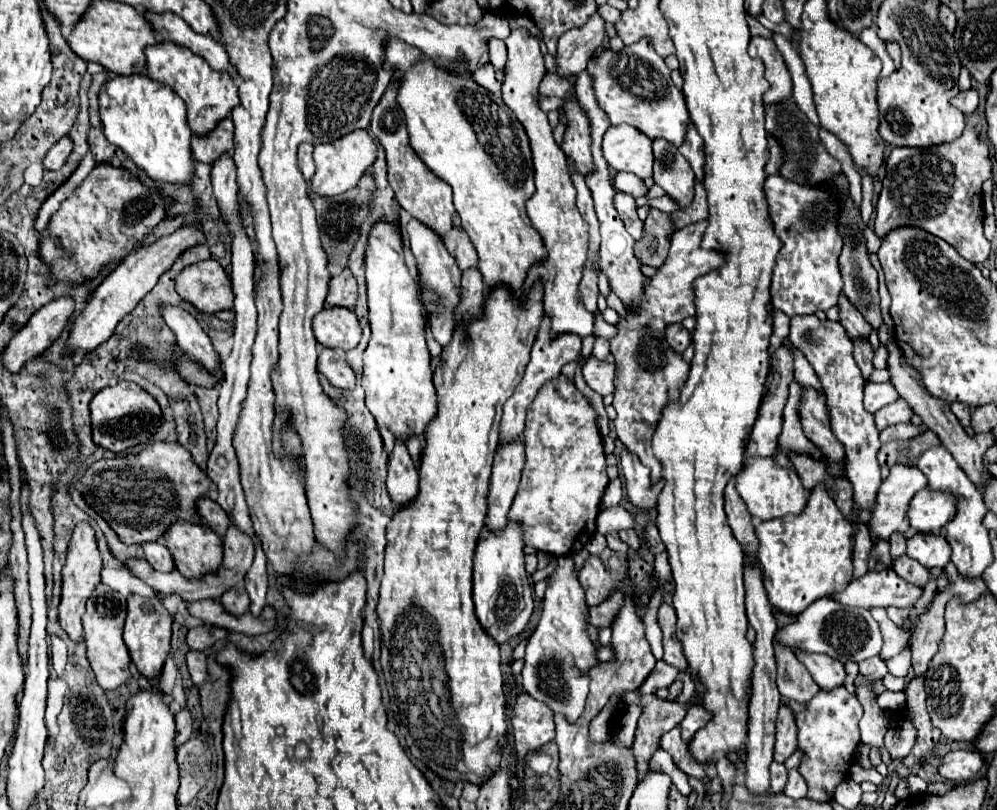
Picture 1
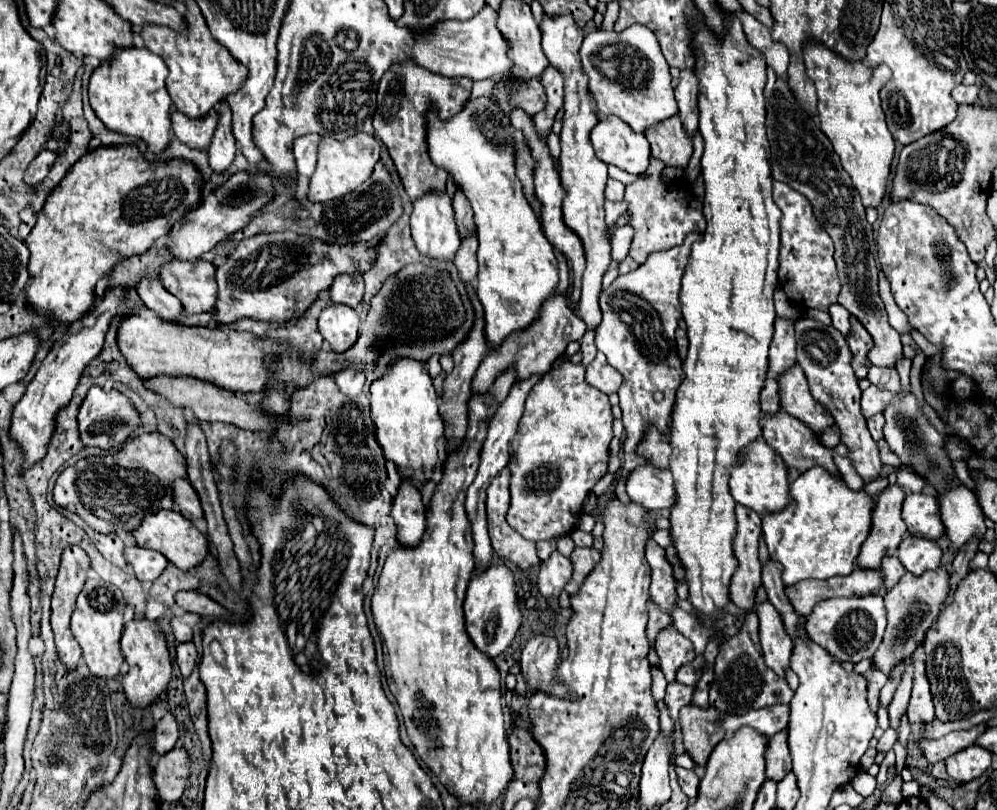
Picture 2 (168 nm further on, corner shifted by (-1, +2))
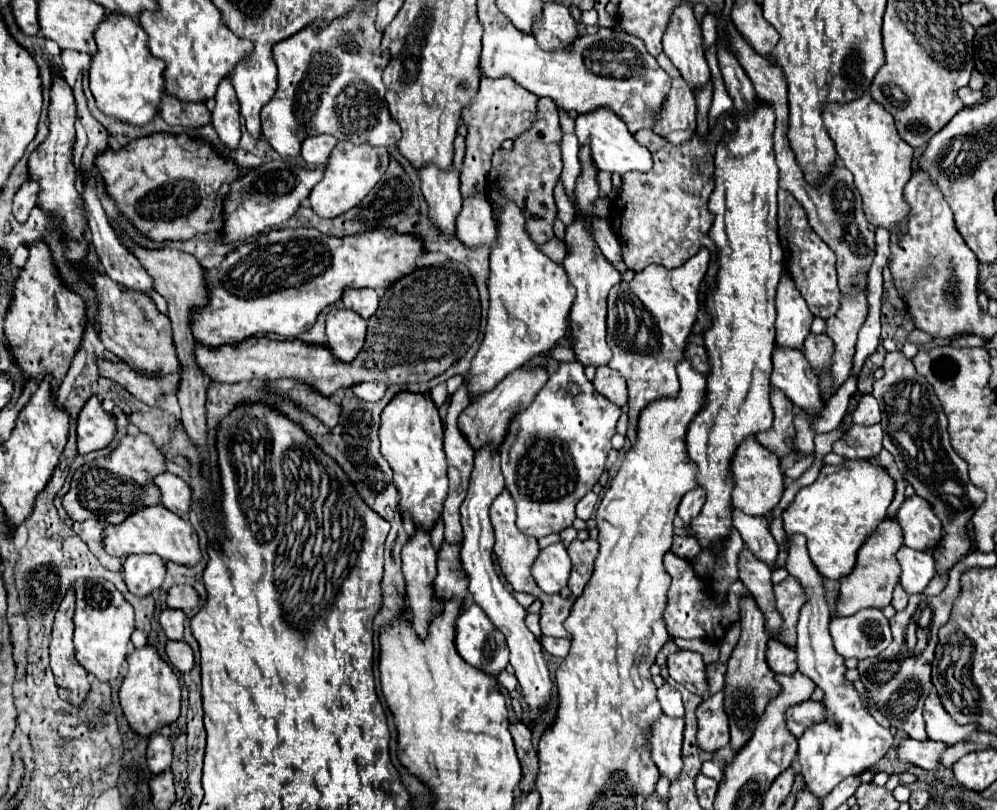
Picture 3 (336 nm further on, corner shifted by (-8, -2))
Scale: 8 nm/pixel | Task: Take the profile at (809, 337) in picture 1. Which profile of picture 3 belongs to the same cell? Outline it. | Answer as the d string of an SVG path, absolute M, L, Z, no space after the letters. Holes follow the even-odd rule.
M809 334L805 340L805 358L813 366L815 372L829 366L833 354L833 342L825 334Z

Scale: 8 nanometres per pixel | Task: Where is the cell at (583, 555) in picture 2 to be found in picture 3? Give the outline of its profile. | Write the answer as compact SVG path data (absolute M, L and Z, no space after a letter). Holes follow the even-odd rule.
M575 538L569 546L567 546L567 554L571 558L571 576L569 576L569 588L573 592L573 596L579 596L585 588L585 584L591 578L593 572L593 560L597 556L597 540L579 540Z

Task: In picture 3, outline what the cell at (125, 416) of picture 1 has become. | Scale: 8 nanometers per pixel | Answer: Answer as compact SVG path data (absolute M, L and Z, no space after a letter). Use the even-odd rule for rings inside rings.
M91 396L77 418L77 452L89 454L105 448L115 434L115 418L101 408L101 400Z

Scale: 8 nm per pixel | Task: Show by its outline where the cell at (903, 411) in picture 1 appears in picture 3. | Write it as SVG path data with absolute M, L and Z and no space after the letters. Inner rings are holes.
M853 424L847 434L837 440L833 444L833 452L843 456L843 458L853 458L853 460L861 460L861 458L877 458L881 452L881 438L883 438L883 430L881 426L857 426Z

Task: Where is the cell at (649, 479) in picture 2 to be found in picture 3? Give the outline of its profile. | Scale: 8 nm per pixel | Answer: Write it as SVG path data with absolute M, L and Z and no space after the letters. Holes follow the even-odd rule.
M701 486L695 488L695 490L691 490L689 494L685 494L685 498L679 504L679 512L677 514L685 522L685 528L691 536L694 535L690 529L691 520L701 512L703 504L705 504L705 490Z

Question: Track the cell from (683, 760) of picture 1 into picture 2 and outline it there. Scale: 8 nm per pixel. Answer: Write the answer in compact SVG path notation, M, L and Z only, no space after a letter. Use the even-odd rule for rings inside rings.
M688 704L680 710L684 748L698 768L706 766L710 752L724 738L722 730L714 730L714 726L710 726L710 718L718 718L718 712L712 706L708 710L700 710L698 706Z

